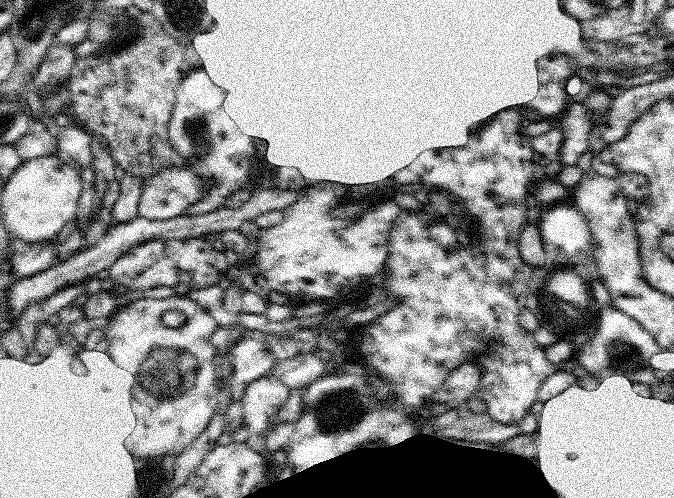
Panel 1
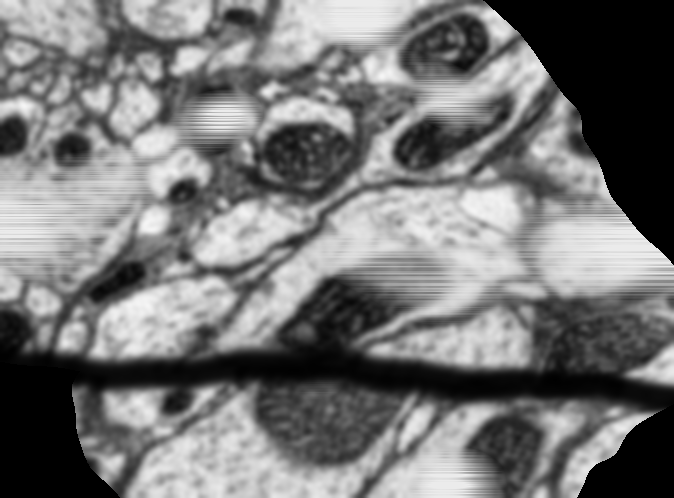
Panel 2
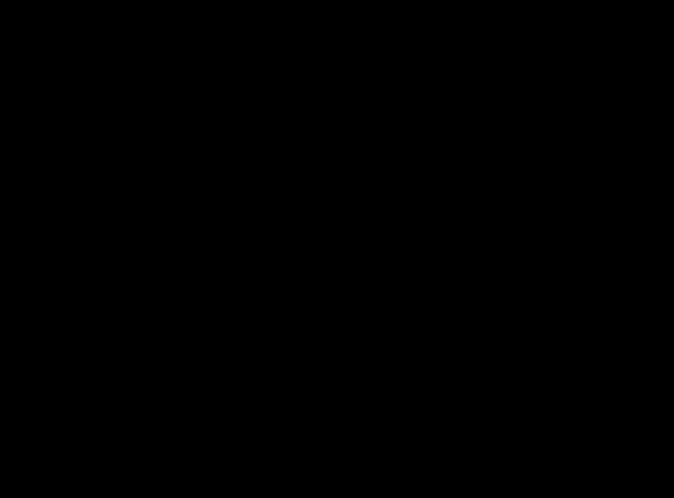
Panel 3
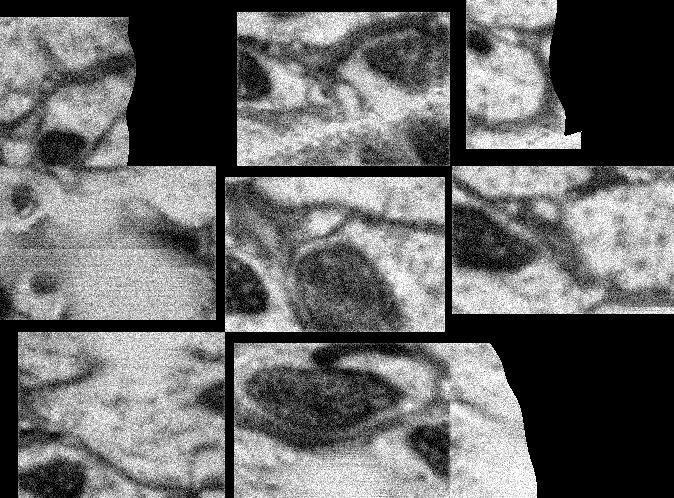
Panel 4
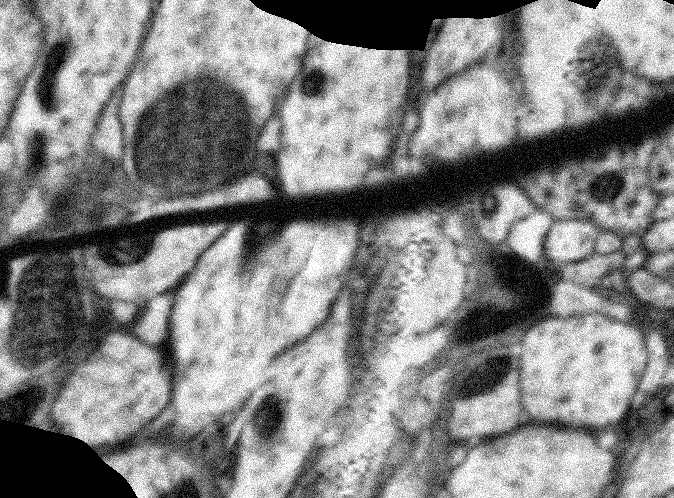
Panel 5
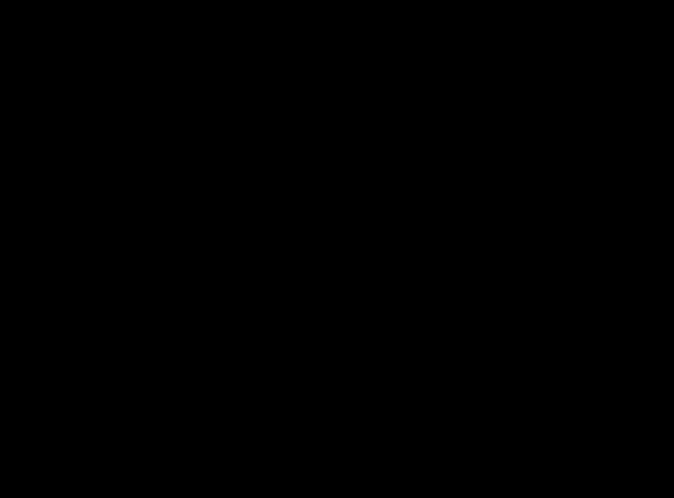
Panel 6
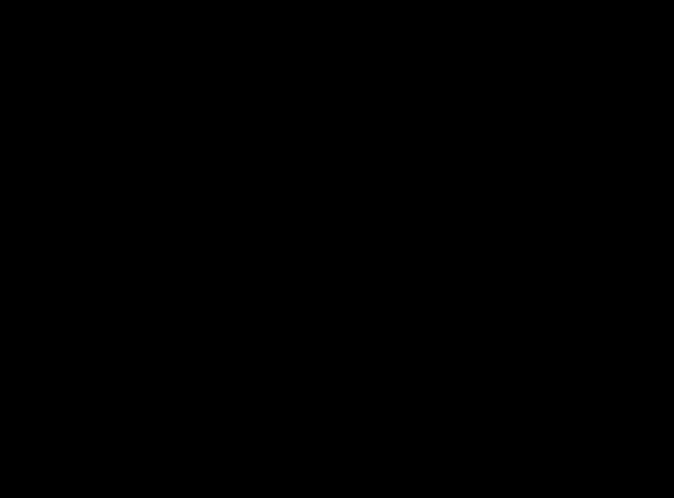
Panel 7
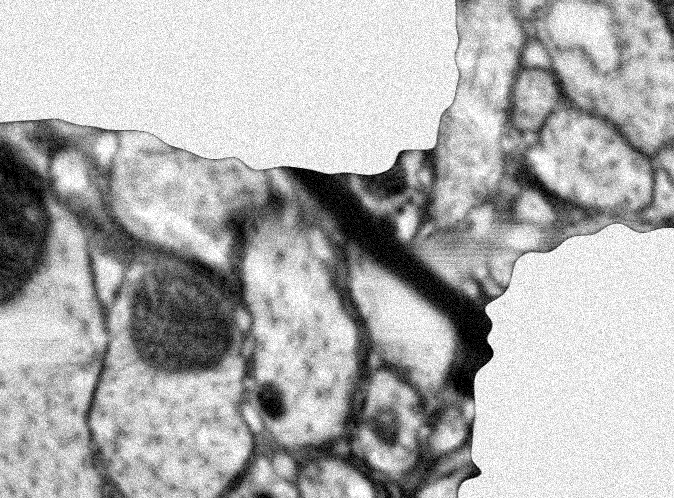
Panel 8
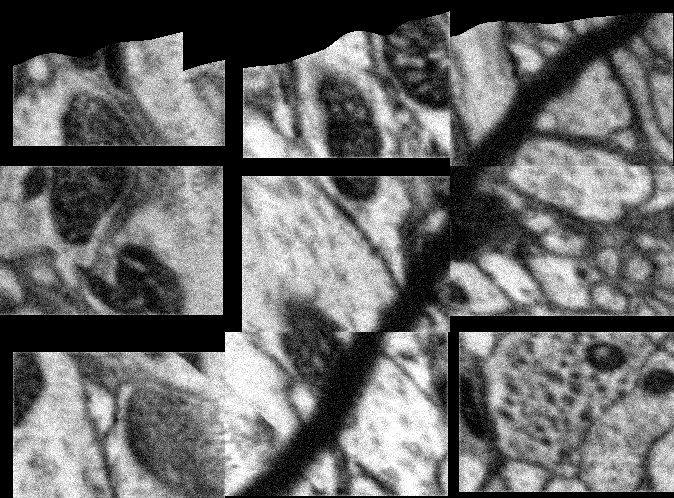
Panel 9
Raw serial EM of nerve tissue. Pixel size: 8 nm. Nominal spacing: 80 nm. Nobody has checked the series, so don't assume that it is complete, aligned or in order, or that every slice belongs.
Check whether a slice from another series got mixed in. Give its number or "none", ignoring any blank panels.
1

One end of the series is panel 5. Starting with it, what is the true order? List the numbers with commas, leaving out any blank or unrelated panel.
5, 4, 9, 2, 8

